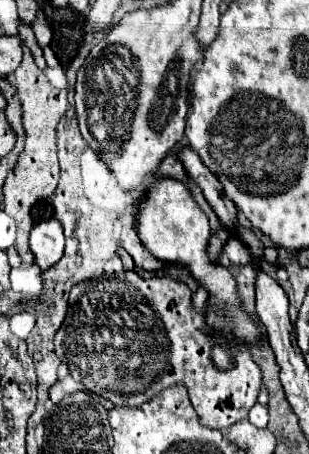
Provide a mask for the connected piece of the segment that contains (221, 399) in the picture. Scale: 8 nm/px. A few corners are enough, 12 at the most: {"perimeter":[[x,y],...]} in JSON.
{"perimeter":[[135,271],[71,289],[55,353],[139,407],[183,385],[205,427],[249,417],[261,371],[203,331],[189,287]]}

